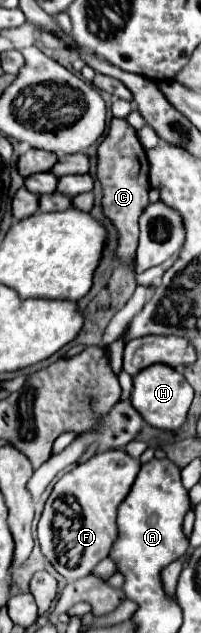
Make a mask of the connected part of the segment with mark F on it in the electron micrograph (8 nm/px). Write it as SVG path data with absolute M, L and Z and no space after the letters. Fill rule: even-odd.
M105 451L93 455L89 461L77 465L73 471L65 473L53 487L45 511L39 519L37 539L41 545L43 557L55 567L59 575L67 581L75 581L87 577L93 567L105 559L117 539L117 509L123 499L129 495L131 485L139 473L141 463L129 457L125 451ZM69 495L69 497L67 497ZM73 499L81 509L73 509ZM53 505L61 507L53 507Z

